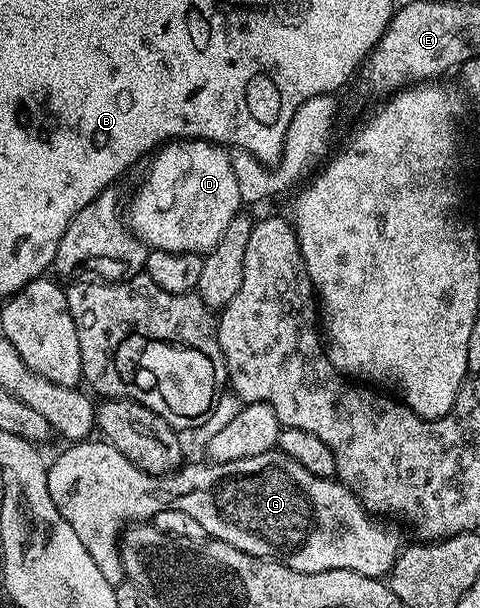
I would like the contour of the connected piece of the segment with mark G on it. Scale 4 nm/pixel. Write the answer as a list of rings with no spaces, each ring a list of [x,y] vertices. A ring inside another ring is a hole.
[[[106,441],[92,442],[73,442],[71,445],[65,446],[68,448],[56,460],[53,461],[52,459],[47,464],[49,491],[59,513],[70,523],[74,532],[78,533],[79,540],[82,541],[82,544],[86,547],[86,552],[90,553],[95,564],[98,565],[99,572],[106,577],[106,580],[114,588],[118,584],[125,582],[124,566],[120,560],[120,536],[124,534],[129,525],[140,525],[145,521],[151,521],[155,515],[162,513],[162,509],[182,509],[182,513],[190,513],[190,517],[194,517],[194,521],[198,521],[198,525],[202,525],[207,538],[217,539],[226,545],[234,545],[234,549],[242,549],[242,553],[250,553],[259,559],[274,559],[277,563],[285,563],[290,569],[298,569],[302,573],[318,573],[326,569],[354,569],[354,573],[362,573],[366,577],[374,577],[375,579],[384,579],[391,572],[394,561],[402,550],[399,533],[394,528],[387,527],[384,524],[387,522],[377,521],[369,512],[365,511],[364,506],[360,504],[360,498],[345,483],[340,482],[335,477],[330,479],[314,477],[314,473],[310,473],[310,469],[298,465],[298,461],[294,461],[292,457],[286,457],[286,453],[282,453],[279,449],[258,453],[258,457],[242,457],[242,461],[226,461],[225,463],[211,461],[191,463],[191,461],[188,461],[181,466],[179,471],[171,471],[168,475],[151,475],[142,469],[138,469],[138,465],[126,461],[126,457],[122,457],[122,453],[118,453],[118,449],[114,449],[114,445],[110,445]]]

